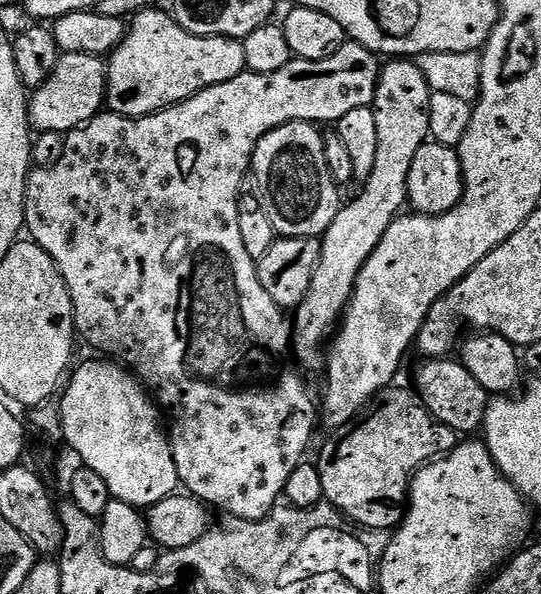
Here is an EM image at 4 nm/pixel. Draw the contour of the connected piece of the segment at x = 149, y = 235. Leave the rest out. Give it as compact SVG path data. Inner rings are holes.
M347 41L336 53L320 61L291 58L290 63L284 65L284 69L276 69L276 73L271 75L243 73L232 81L204 89L191 99L185 99L183 103L166 107L154 115L146 115L143 119L100 113L95 119L90 119L84 126L77 127L65 136L63 153L58 161L49 167L35 166L26 178L25 230L28 235L30 231L29 238L40 249L44 249L48 257L52 257L56 269L60 269L68 285L74 310L74 329L81 342L83 339L84 342L91 343L96 350L106 354L103 356L129 368L152 392L157 406L170 410L168 438L179 484L195 499L202 500L211 508L219 507L220 510L227 511L227 516L236 519L257 521L270 514L275 504L283 498L292 469L296 469L307 458L306 446L309 445L310 434L314 431L314 419L316 423L316 403L315 400L314 403L310 400L310 391L306 388L305 381L290 367L282 371L282 366L286 363L286 351L288 355L292 347L291 324L287 316L286 319L282 316L285 315L283 308L278 307L276 301L268 297L268 293L264 293L256 260L248 257L248 249L244 249L244 241L240 237L238 192L244 186L242 178L246 171L248 175L251 170L256 145L272 129L289 123L334 125L340 117L344 117L344 113L371 106L379 70L379 56L366 47L361 47L359 43Z

